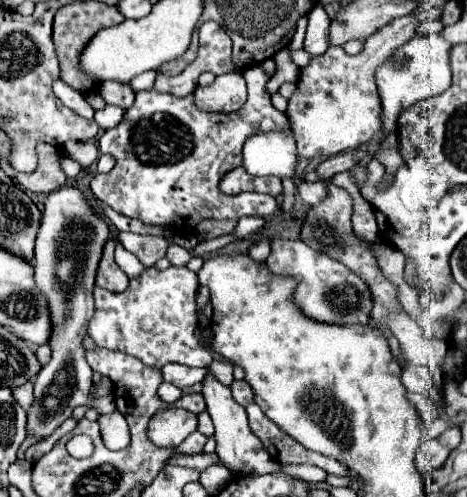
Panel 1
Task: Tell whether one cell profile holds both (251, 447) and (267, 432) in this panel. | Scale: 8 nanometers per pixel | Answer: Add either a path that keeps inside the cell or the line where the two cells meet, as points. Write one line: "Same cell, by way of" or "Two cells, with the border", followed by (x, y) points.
Two cells, with the border (245, 407), (251, 431), (262, 441), (266, 452), (275, 461), (282, 465), (317, 465), (327, 472)

